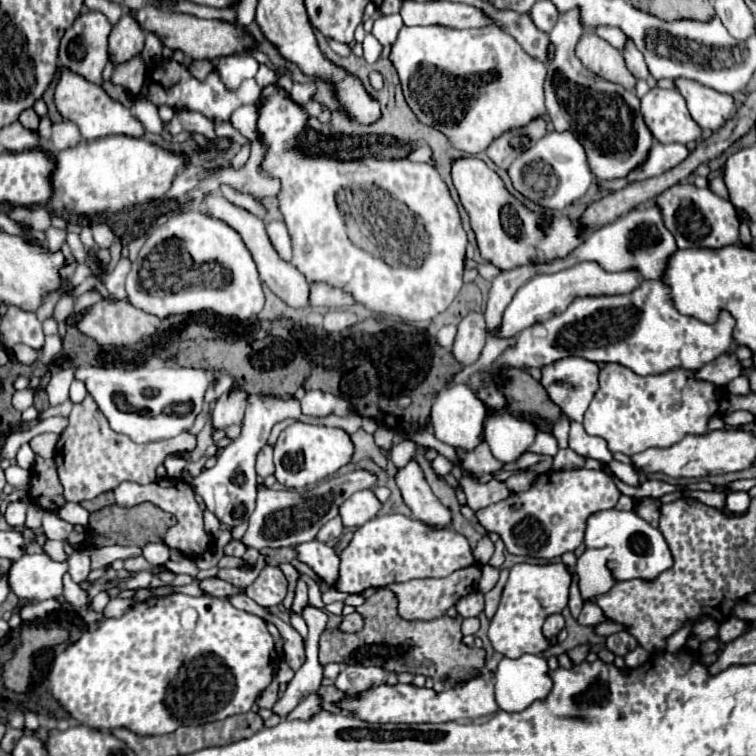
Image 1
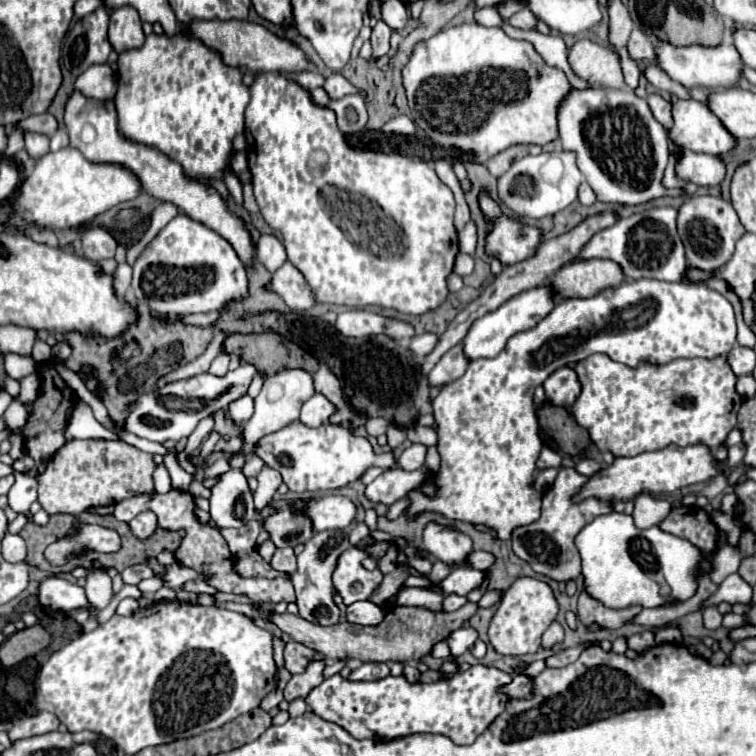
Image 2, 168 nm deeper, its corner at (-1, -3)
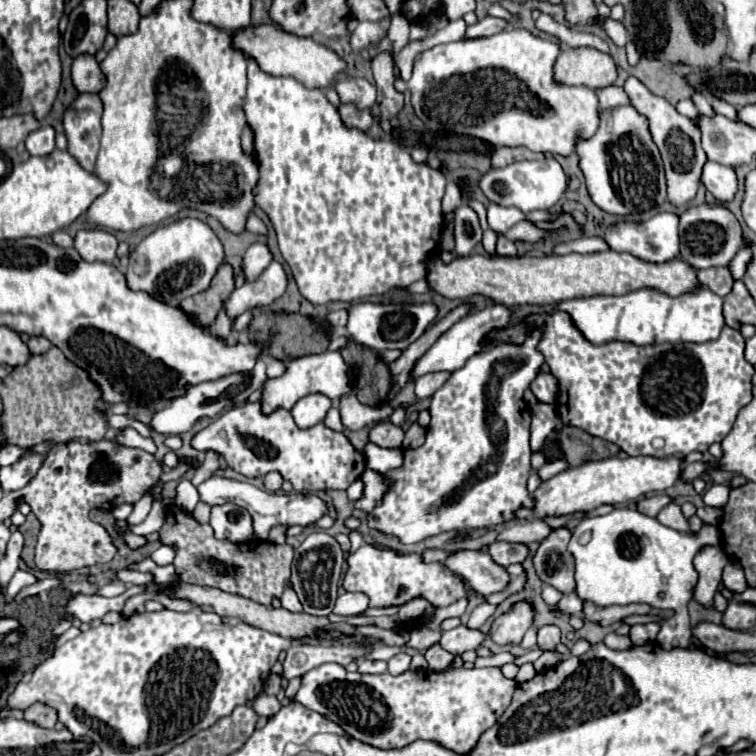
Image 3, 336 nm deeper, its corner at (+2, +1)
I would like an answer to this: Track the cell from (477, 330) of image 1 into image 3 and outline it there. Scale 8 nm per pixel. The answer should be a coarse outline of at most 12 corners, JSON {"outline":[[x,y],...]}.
{"outline":[[448,372],[424,374],[416,380],[416,398],[430,398]]}

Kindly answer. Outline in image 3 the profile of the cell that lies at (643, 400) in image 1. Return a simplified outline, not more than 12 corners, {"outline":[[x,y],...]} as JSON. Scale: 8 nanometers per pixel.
{"outline":[[562,310],[492,330],[560,384],[562,424],[630,456],[722,442],[744,336],[592,344]]}

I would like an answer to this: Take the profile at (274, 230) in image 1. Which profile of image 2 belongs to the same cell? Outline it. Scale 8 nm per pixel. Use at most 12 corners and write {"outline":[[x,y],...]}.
{"outline":[[261,234],[257,262],[275,272],[287,260],[283,242]]}

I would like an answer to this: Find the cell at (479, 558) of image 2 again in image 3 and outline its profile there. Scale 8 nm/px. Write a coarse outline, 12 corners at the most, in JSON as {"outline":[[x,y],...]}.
{"outline":[[494,542],[488,548],[500,566],[522,564],[530,550],[526,544]]}

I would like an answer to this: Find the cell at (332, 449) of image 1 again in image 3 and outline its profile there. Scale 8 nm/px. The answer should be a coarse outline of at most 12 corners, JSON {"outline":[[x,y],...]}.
{"outline":[[230,408],[190,444],[296,492],[346,490],[366,468],[342,432],[288,410]]}

